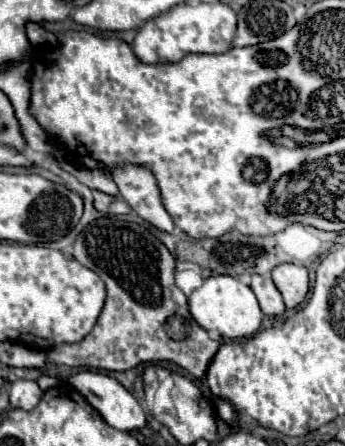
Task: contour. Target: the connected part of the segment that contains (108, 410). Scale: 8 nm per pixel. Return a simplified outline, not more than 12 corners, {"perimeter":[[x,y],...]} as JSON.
{"perimeter":[[111,376],[61,378],[117,430],[145,426],[141,404]]}

